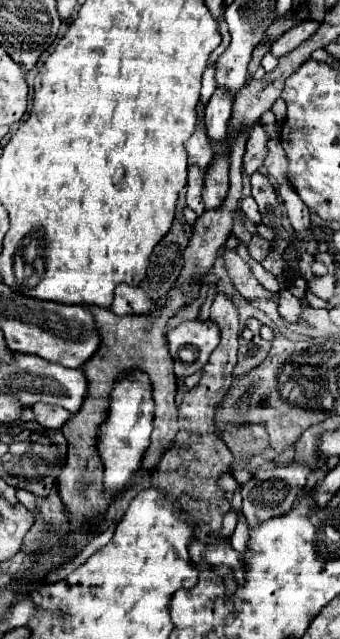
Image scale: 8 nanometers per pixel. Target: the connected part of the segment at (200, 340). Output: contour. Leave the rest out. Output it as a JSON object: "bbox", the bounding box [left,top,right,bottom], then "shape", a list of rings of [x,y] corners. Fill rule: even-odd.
{"bbox":[166,321,218,379],"shape":[[[186,321],[178,325],[176,329],[166,333],[168,349],[174,359],[174,373],[178,379],[184,379],[196,371],[200,371],[214,347],[218,345],[218,327],[214,327],[212,321]],[[192,347],[196,349],[196,361],[194,363],[182,363],[178,359],[178,349]]]}

